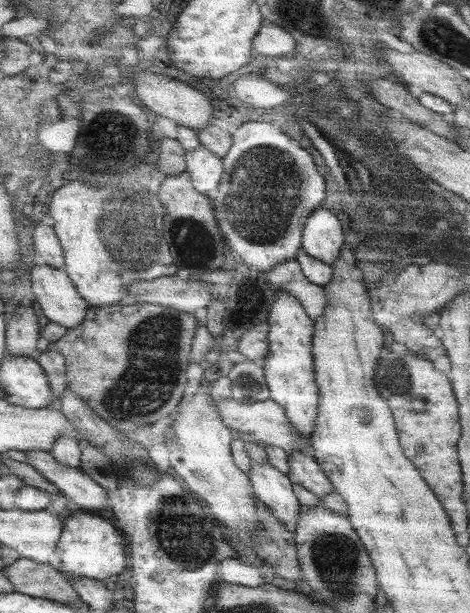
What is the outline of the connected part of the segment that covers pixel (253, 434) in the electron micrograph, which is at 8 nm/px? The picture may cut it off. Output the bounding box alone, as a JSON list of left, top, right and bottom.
[213,399,299,453]

